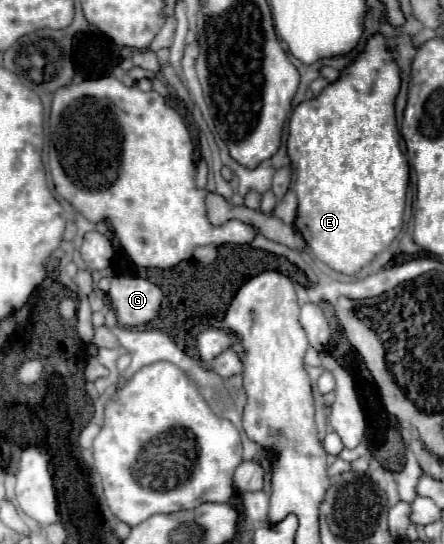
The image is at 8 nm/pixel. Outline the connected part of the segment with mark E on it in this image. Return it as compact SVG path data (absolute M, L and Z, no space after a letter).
M372 34L364 50L348 64L340 78L328 84L308 104L298 104L288 122L288 158L294 168L294 192L298 196L296 228L318 260L342 274L356 274L376 254L386 250L402 228L408 188L408 162L400 152L396 126L396 96L402 76L384 34Z

